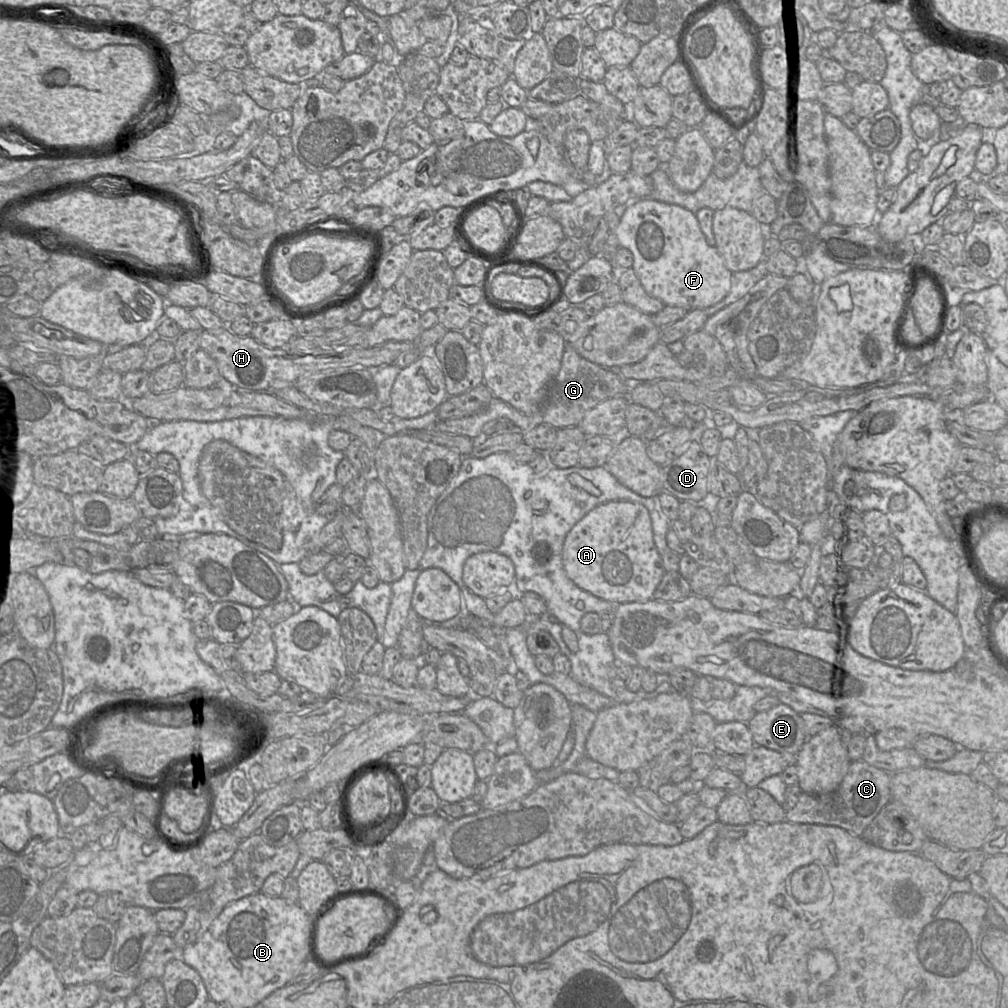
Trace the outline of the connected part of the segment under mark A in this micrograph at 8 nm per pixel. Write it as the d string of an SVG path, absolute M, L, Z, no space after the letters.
M628 501L600 504L580 519L565 537L562 561L566 574L579 588L614 605L651 600L666 573L654 543L648 510L639 503Z

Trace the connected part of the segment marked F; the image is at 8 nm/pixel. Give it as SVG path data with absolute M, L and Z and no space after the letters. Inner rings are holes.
M652 198L635 200L623 208L620 222L613 232L613 242L632 253L632 269L644 290L664 306L681 307L687 311L705 310L724 299L730 291L732 272L725 266L716 247L707 243L695 213L684 207Z

